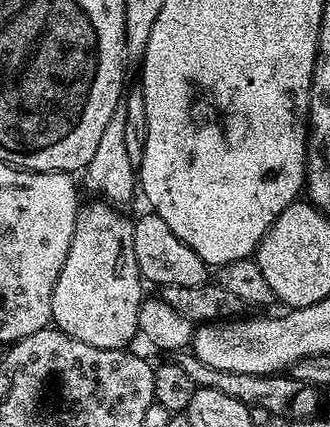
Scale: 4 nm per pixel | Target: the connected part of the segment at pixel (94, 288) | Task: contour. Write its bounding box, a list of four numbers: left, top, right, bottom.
[52,202,143,350]

